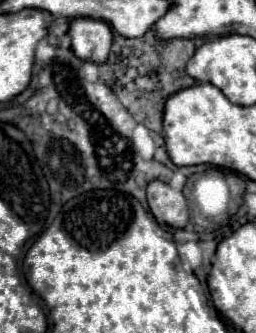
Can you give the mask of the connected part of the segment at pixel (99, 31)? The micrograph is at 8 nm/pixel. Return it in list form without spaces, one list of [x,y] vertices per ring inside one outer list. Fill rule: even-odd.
[[[74,18],[70,22],[72,50],[82,60],[106,62],[112,46],[112,28],[98,18]]]

